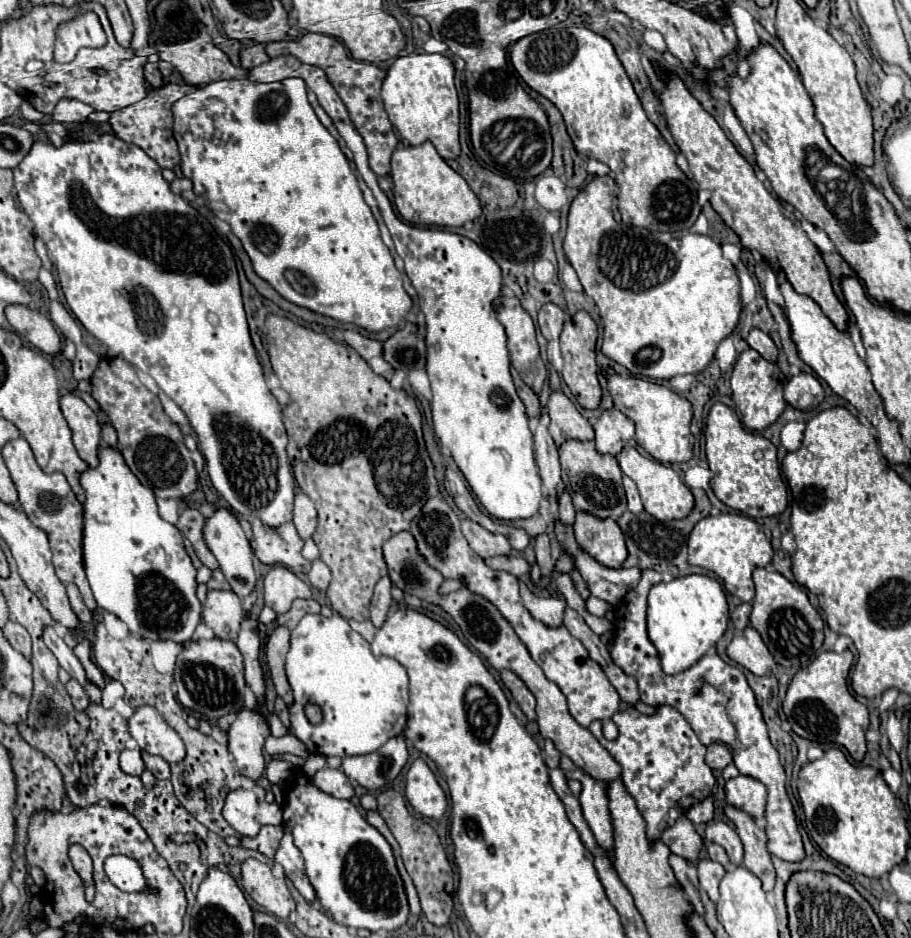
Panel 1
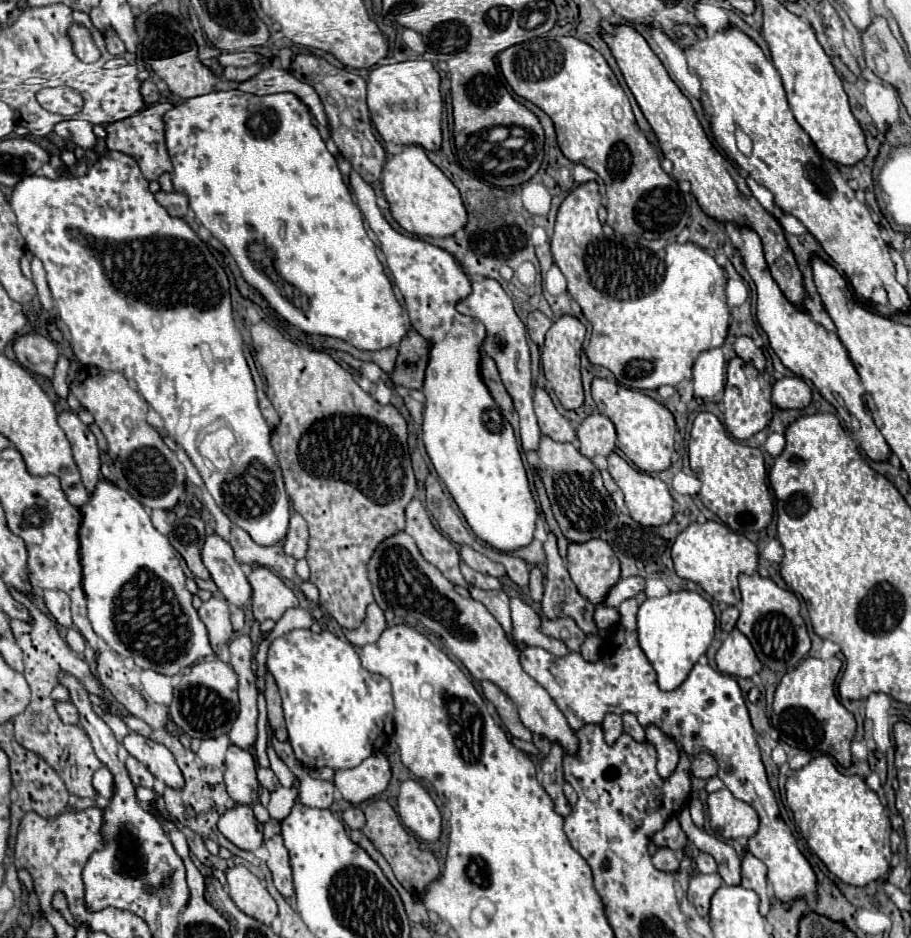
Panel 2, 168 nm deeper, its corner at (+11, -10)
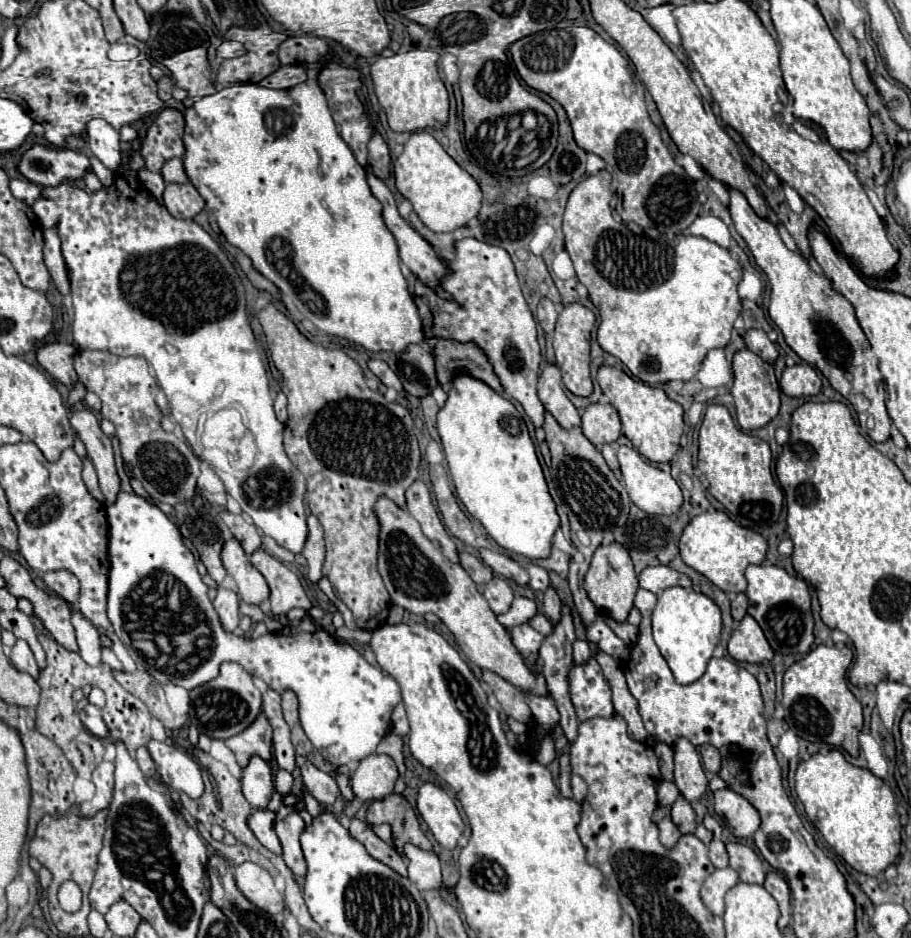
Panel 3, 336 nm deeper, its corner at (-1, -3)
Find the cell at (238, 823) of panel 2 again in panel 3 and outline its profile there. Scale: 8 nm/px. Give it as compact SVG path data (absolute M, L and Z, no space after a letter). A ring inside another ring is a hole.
M253 811L249 817L249 827L255 833L255 837L259 839L261 845L265 845L269 851L281 855L281 843L279 837L273 829L275 823L275 813L273 811Z

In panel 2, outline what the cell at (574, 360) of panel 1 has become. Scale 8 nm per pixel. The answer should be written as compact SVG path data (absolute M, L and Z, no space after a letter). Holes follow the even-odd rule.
M561 316L557 322L553 322L551 330L547 332L545 346L541 350L541 366L543 366L545 378L551 382L553 392L557 394L561 406L567 410L579 408L585 398L583 386L581 386L581 372L579 372L581 368L579 356L581 356L583 338L585 338L585 326L575 316Z

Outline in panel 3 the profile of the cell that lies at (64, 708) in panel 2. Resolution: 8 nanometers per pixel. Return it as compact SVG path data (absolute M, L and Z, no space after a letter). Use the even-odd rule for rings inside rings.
M85 705L83 711L79 713L79 719L81 719L83 727L85 727L91 735L95 735L95 737L99 737L99 739L105 739L105 737L109 735L109 727L105 725L105 721L103 721L103 717L101 717L101 709L99 709L99 707L95 707L95 705Z

